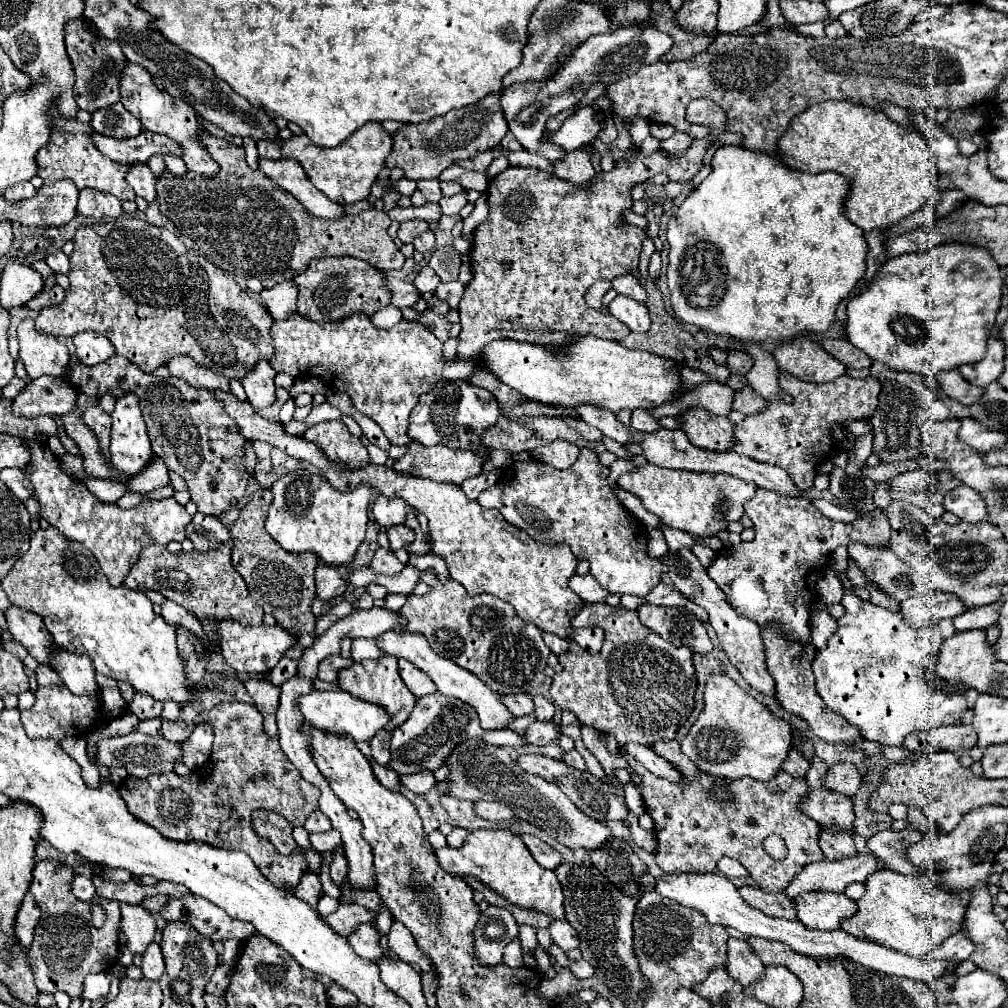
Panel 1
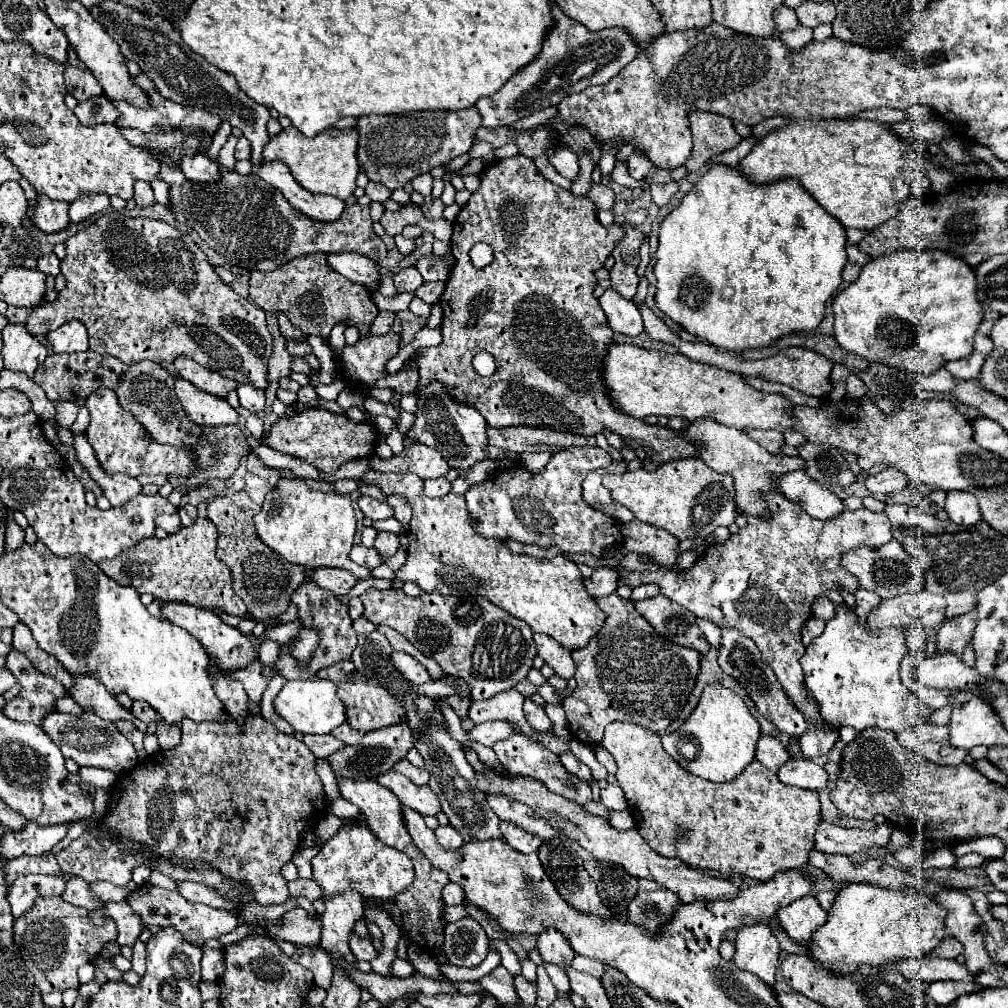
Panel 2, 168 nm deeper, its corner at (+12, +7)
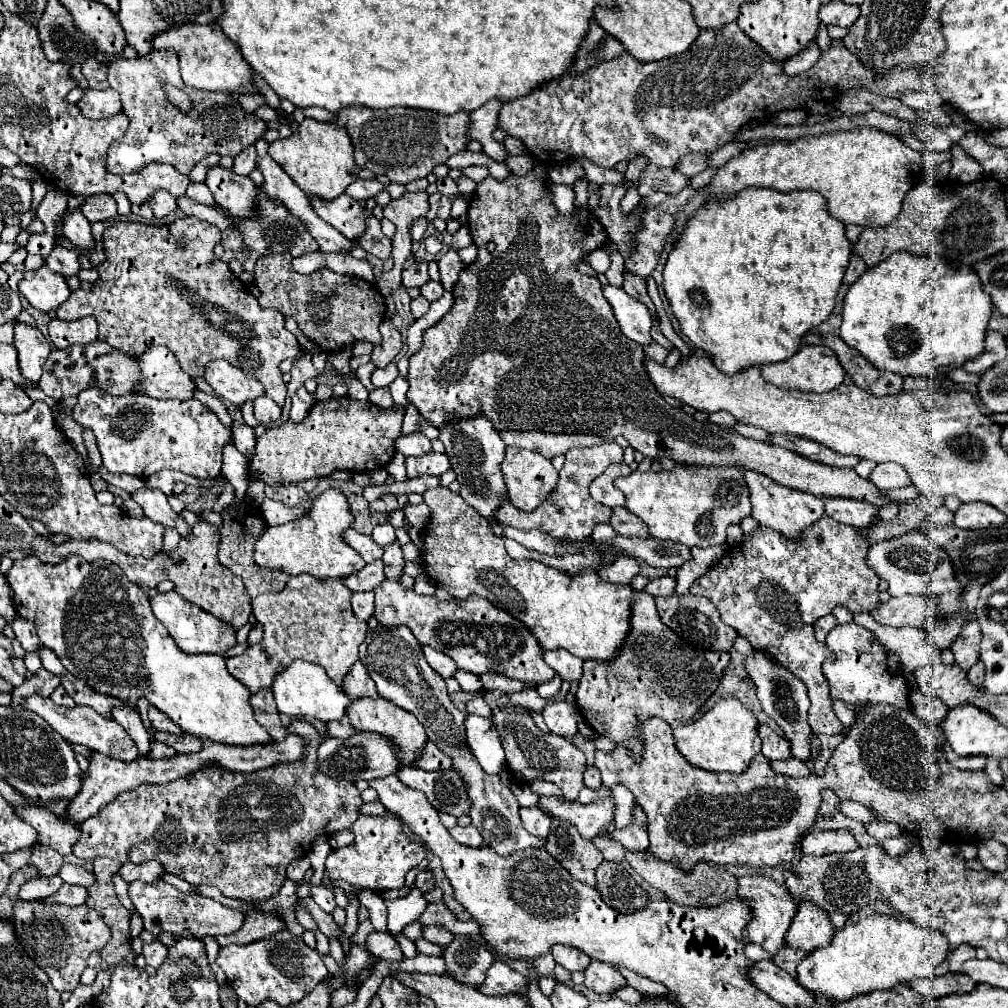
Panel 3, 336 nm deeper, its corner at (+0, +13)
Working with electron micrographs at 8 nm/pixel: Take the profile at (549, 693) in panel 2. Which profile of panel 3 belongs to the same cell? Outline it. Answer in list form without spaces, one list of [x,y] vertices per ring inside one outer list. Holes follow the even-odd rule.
[[[385,579],[375,587],[375,619],[383,625],[407,625],[421,645],[429,645],[455,659],[457,667],[481,673],[501,673],[511,679],[545,683],[553,679],[555,671],[543,663],[543,649],[525,623],[519,623],[509,611],[495,607],[491,601],[469,595],[467,599],[439,601],[435,595],[417,595],[413,589],[405,589],[399,583]]]

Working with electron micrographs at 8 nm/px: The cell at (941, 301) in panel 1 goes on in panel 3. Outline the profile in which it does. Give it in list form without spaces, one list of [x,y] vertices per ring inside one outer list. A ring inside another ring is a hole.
[[[897,251],[879,265],[867,269],[849,287],[843,299],[843,323],[839,337],[849,347],[863,353],[877,369],[913,377],[935,377],[949,369],[961,367],[967,359],[973,359],[985,351],[985,333],[991,307],[991,297],[983,291],[975,269],[953,269],[945,259]]]

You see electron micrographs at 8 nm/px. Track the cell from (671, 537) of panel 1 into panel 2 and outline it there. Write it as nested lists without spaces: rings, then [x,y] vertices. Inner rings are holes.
[[[627,461],[611,463],[607,469],[591,471],[589,477],[583,481],[583,501],[589,507],[593,507],[593,509],[617,519],[617,521],[633,521],[635,517],[633,517],[633,513],[627,507],[623,507],[623,505],[619,505],[617,501],[611,499],[611,493],[607,493],[607,489],[601,483],[601,479],[607,473],[625,473],[625,465],[627,465]]]

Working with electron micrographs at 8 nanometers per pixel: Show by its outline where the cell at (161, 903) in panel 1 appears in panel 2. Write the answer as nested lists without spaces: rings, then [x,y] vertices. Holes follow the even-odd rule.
[[[95,881],[89,883],[89,889],[95,897],[99,897],[103,903],[107,901],[125,901],[129,897],[129,889],[127,887],[117,887],[111,883],[103,883],[103,881]]]

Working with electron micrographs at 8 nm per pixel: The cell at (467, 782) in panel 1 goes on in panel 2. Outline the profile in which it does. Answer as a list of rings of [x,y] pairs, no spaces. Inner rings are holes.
[[[487,767],[483,775],[477,773],[477,785],[483,789],[483,793],[509,795],[509,797],[515,797],[515,799],[531,805],[535,811],[539,811],[541,817],[547,817],[547,821],[551,821],[551,825],[555,825],[555,829],[563,829],[563,833],[567,833],[567,837],[575,839],[597,861],[617,863],[629,875],[633,875],[637,879],[651,879],[651,881],[659,883],[663,889],[667,889],[671,893],[677,893],[681,903],[731,899],[731,897],[735,897],[739,893],[739,887],[733,885],[729,879],[715,877],[715,875],[709,875],[709,873],[701,873],[701,871],[689,867],[687,863],[683,863],[679,859],[667,859],[667,857],[655,853],[651,847],[647,847],[647,843],[637,833],[637,829],[617,831],[617,829],[613,829],[609,825],[607,819],[595,817],[595,815],[583,811],[579,805],[571,805],[569,801],[563,801],[563,797],[553,795],[541,781],[535,781],[535,779],[529,779],[529,777],[509,777],[509,779],[503,779],[503,777],[495,775]]]

